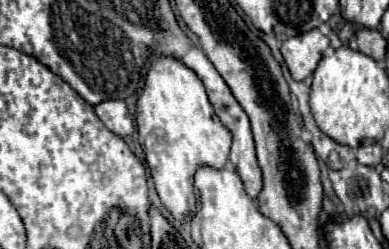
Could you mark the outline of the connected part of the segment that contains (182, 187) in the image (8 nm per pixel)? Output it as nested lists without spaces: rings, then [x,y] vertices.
[[[172,56],[156,58],[148,68],[144,88],[138,96],[136,126],[162,204],[176,220],[188,220],[194,210],[194,172],[202,164],[224,168],[232,144],[230,130],[214,116],[204,84],[194,76],[194,70]]]

